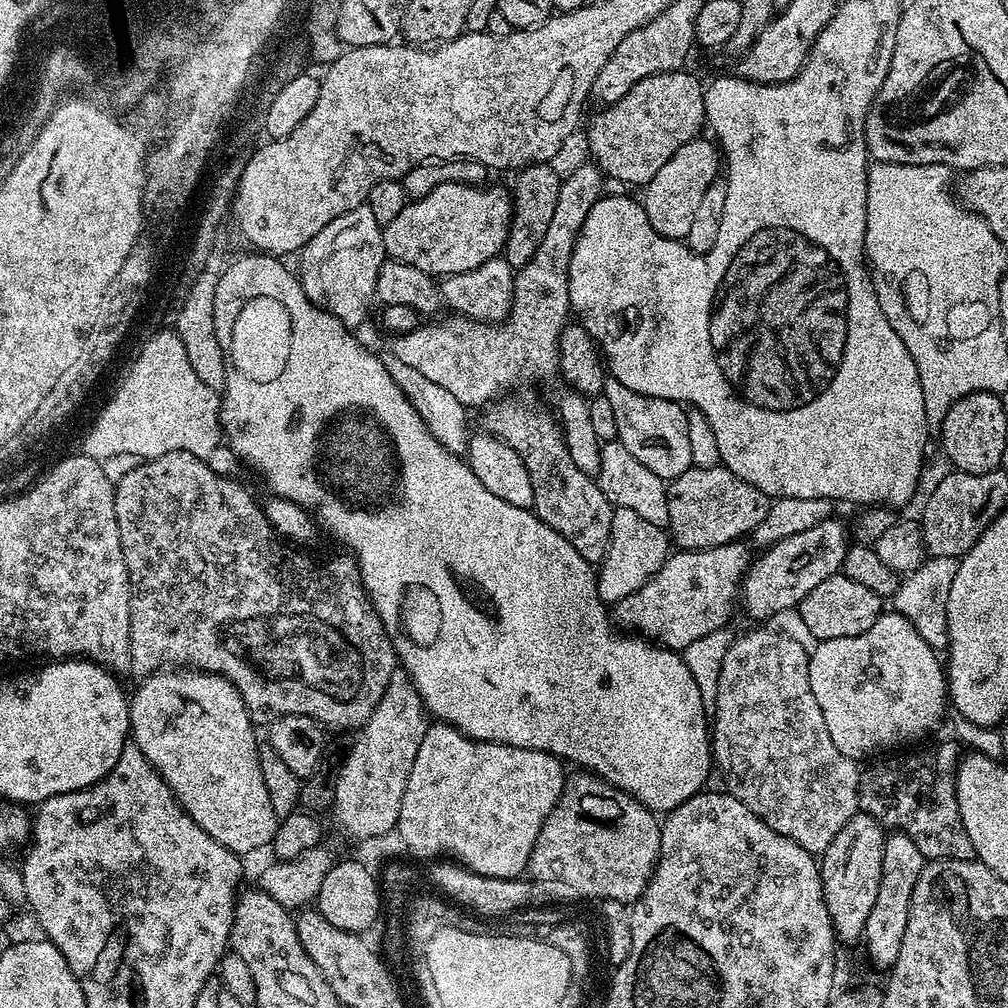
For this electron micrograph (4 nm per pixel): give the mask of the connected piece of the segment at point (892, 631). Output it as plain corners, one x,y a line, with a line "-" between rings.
895,610
885,611
874,626
862,634
819,641
808,658
810,690
814,698
818,698
818,710
822,710
822,718
826,718
826,730
830,730
834,746
850,759
864,762
926,735
943,718
948,700
946,668
941,657
939,660
936,656
939,656
937,649
931,648
915,626

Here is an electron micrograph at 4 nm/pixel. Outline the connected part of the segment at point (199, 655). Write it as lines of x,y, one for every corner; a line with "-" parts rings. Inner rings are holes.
174,450
172,453
139,462
114,484
116,489
114,514
118,518
122,554
128,571
130,593
128,662
131,671
136,671
137,677
143,678
161,671
162,666
191,666
201,672
225,676
236,687
242,702
253,717
275,718
286,714
302,714
311,716
325,729
333,728
336,732
351,733
353,730
363,728
370,714
374,714
392,673
397,671
398,661
394,646
384,633
378,614
368,603
368,594
358,579
355,559
344,555
345,557
340,556
337,560
328,560
325,564
311,560
306,553
296,549
299,547
282,539
280,533
268,521
268,515
264,513
263,507
259,503
256,505
255,498
235,480
210,470
207,459
195,457
186,450

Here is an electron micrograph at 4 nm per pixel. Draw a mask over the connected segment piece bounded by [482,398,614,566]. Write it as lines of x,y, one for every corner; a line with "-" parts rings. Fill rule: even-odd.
501,398
491,401
483,409
484,424
483,431
489,432
492,436
497,436
506,446
510,446
522,458
526,470
530,474
530,482
534,486
534,502
532,508
546,526
558,530
582,558
589,560
594,566
599,565
604,559
604,551
608,548
610,540
610,522
614,505
602,494
599,484
593,477
582,474
578,466
574,466
574,458
570,458
570,450
564,441
564,429
560,427
557,417
553,415
547,407
539,408
536,404
527,404
524,400
508,400
512,398

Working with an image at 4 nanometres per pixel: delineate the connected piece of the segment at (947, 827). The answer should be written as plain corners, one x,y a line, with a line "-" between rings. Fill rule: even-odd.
936,744
921,752
896,755
900,754
877,759
872,762
877,764
869,763
861,771
859,811
869,812
885,829
905,832
928,860
973,859
976,850
962,826
956,797
956,769
962,752
952,744

